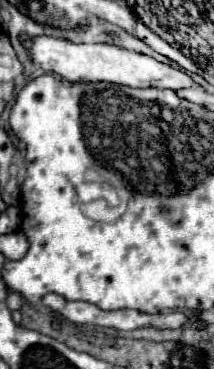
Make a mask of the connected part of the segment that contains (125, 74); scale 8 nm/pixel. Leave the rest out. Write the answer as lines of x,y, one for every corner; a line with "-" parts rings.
22,37
22,41
28,47
34,63
38,63
44,71
52,71
70,83
106,81
106,83
128,85
128,87
158,87
158,89
172,89
172,91
194,85
184,71
168,63
160,63
148,55
126,51
116,45
76,45
66,39
54,39
54,37
36,37
36,39

